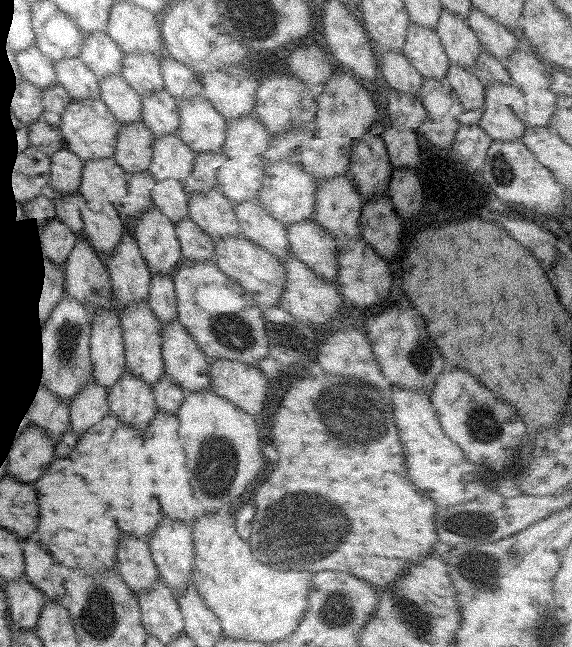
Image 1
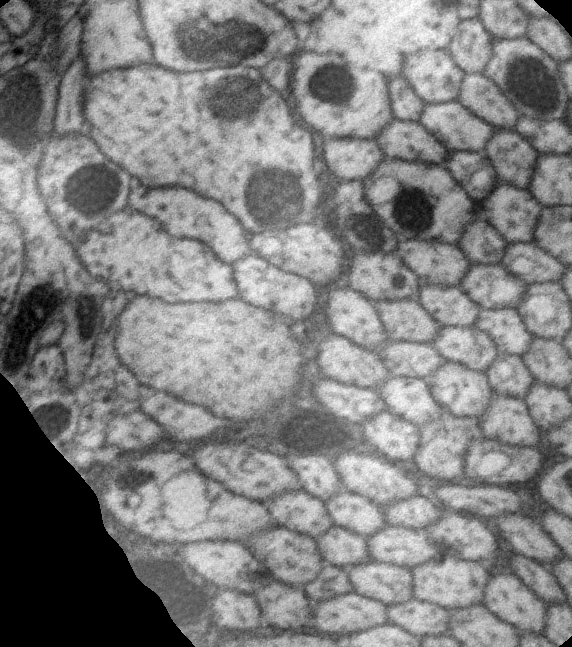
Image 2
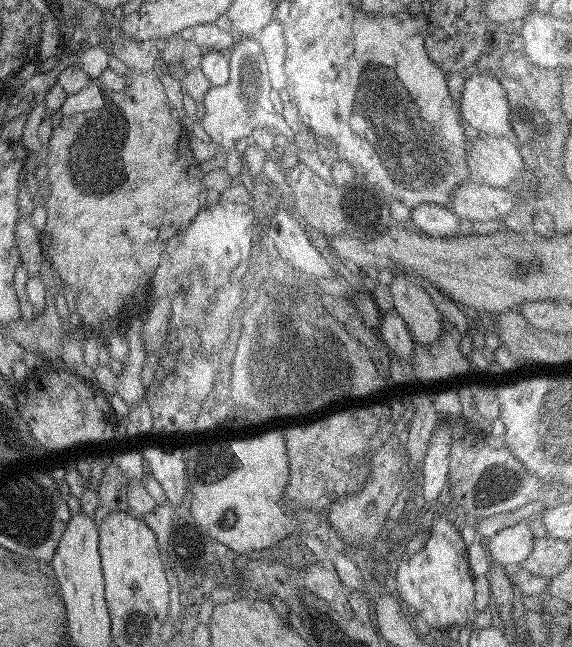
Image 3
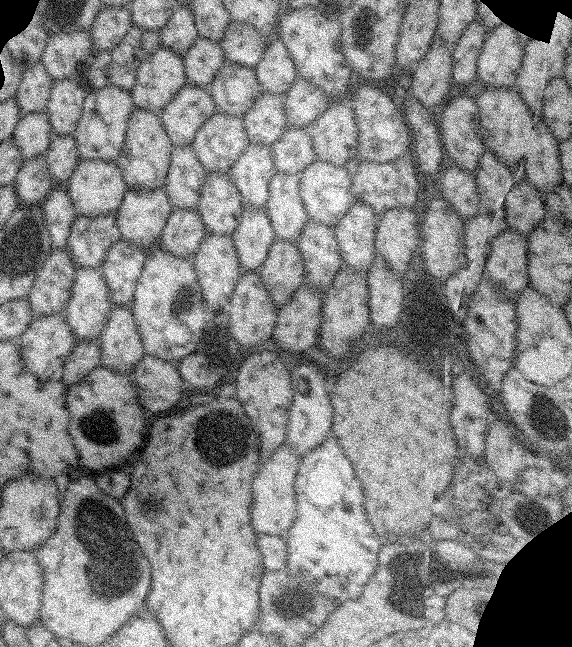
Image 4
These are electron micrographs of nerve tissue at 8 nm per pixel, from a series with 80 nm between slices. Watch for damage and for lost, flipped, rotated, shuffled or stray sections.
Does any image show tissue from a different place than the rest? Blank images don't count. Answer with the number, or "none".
3

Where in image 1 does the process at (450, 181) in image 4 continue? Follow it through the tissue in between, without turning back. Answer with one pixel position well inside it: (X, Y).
(398, 74)

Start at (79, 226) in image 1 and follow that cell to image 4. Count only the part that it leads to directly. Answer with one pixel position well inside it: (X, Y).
(61, 158)

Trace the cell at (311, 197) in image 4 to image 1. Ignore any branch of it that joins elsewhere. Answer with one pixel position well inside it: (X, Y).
(324, 149)

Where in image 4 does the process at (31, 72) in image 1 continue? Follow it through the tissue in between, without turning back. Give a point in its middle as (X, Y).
(152, 2)

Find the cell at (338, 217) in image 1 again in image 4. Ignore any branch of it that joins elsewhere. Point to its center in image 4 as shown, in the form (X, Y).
(319, 251)

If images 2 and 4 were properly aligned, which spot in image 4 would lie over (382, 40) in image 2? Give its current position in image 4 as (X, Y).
(40, 394)

